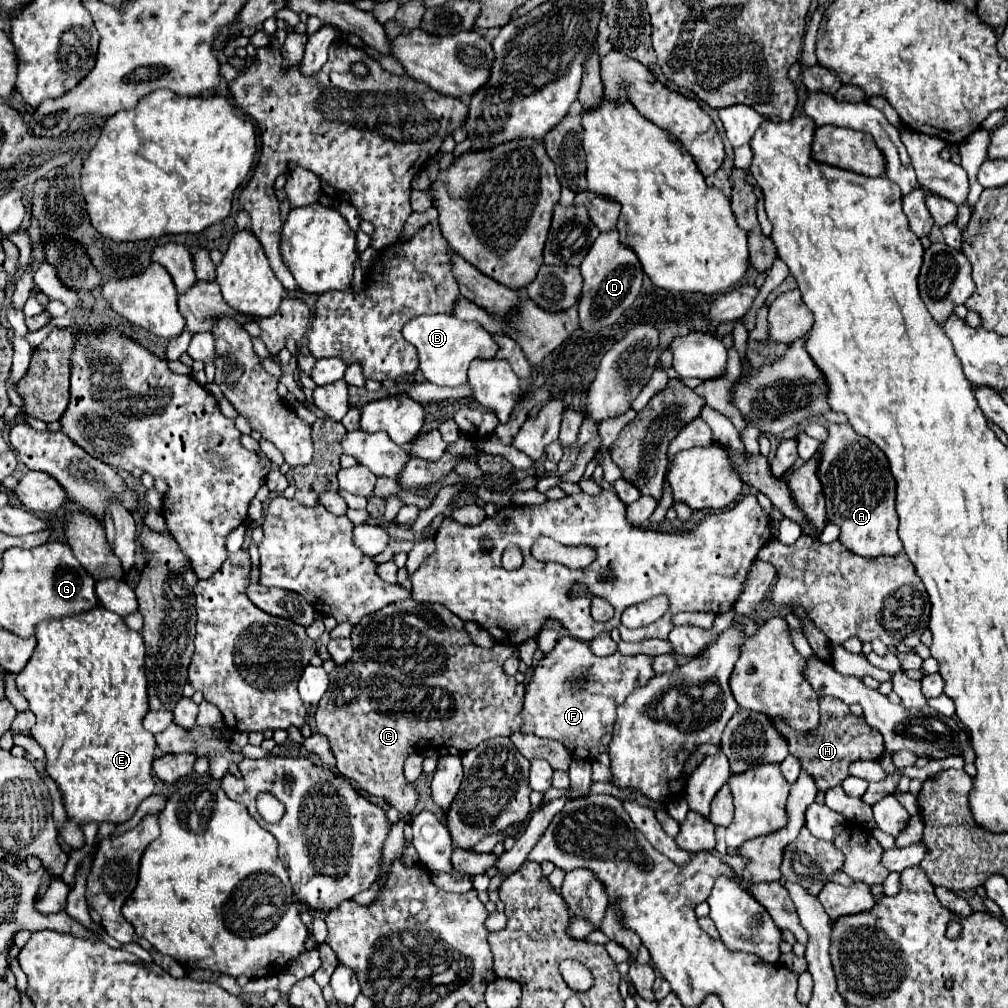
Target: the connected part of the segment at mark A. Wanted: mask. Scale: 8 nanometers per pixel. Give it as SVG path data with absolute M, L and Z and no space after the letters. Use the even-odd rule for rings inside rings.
M828 423L826 429L830 435L822 445L822 463L818 469L826 495L826 519L842 529L840 541L856 555L878 557L900 553L902 541L896 533L898 515L894 511L896 483L886 455L850 425Z

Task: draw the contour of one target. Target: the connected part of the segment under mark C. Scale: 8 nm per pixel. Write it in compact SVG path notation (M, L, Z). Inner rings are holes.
M412 597L390 603L372 615L366 615L352 629L354 655L344 665L330 673L330 687L314 713L316 731L326 735L340 775L356 783L370 795L384 797L400 811L400 819L410 819L416 807L416 789L406 781L402 765L410 753L424 749L454 747L466 753L492 737L510 735L520 729L520 709L524 701L524 685L504 673L504 661L512 655L510 645L496 643L490 649L476 645L464 629L464 621L436 603L418 603ZM384 689L404 689L404 701L410 701L408 711L380 711L378 701Z

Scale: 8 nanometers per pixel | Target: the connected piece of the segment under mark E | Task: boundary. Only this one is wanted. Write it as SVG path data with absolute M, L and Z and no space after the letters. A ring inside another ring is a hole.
M98 605L86 613L40 621L34 637L38 641L36 651L18 673L16 685L36 715L32 737L46 751L46 771L64 793L68 819L74 823L122 823L130 819L136 807L154 791L150 765L154 761L156 741L154 735L142 727L142 719L149 711L142 635L132 631L124 623L124 617Z

